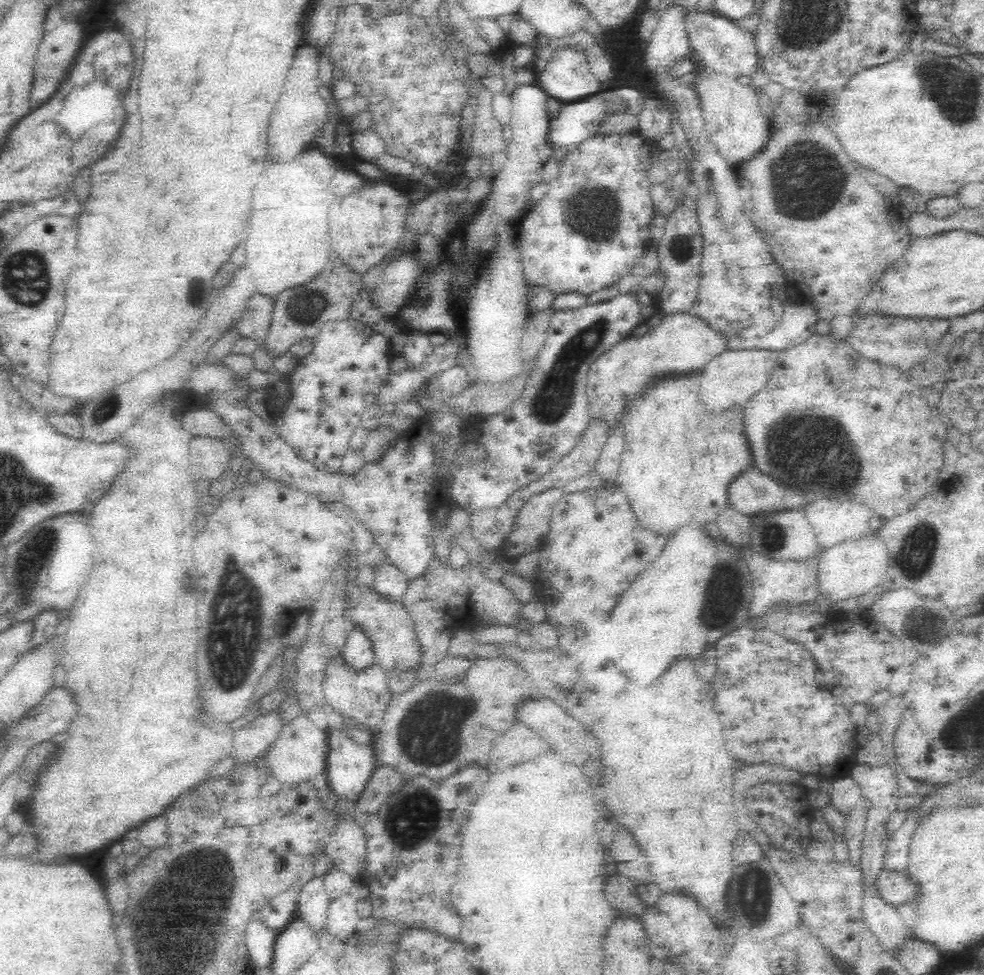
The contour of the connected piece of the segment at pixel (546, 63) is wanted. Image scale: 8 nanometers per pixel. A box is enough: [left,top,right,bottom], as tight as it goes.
[533,45,604,106]

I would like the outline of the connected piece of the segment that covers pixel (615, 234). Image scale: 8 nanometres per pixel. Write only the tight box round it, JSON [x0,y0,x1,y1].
[519,123,654,298]

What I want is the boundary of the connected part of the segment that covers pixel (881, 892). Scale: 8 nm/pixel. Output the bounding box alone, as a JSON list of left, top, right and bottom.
[872,870,913,907]

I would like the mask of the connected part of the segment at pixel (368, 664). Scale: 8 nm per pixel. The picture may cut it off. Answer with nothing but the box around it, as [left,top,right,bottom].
[342,630,376,673]

